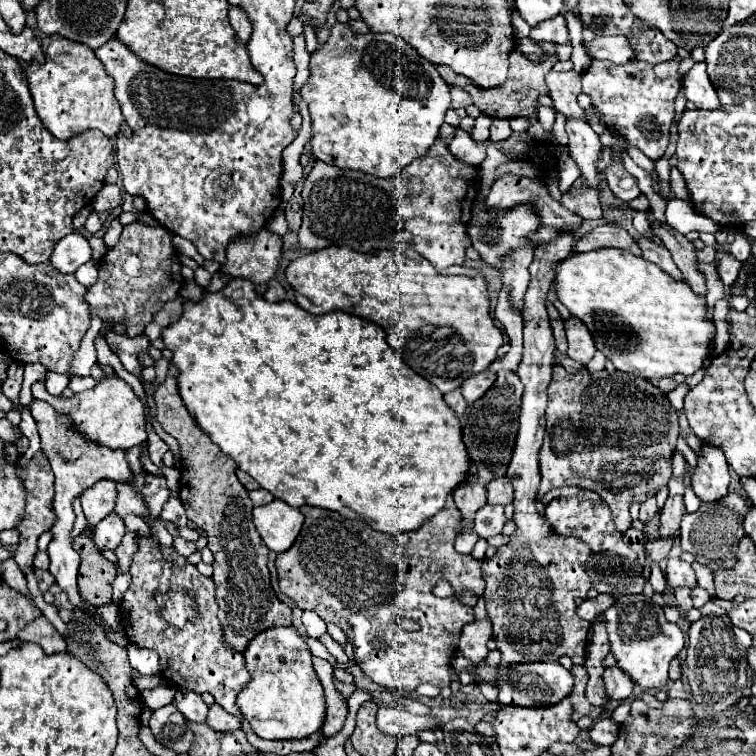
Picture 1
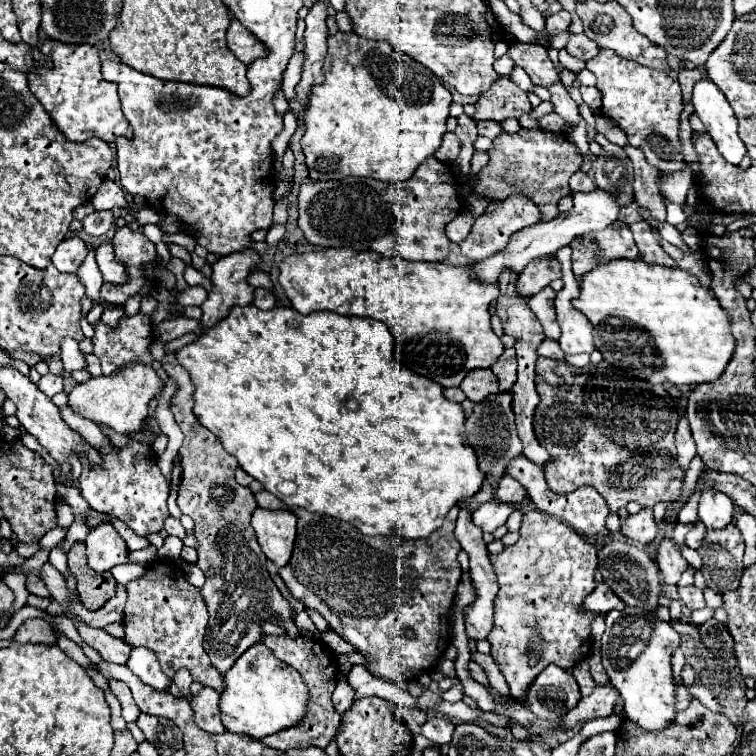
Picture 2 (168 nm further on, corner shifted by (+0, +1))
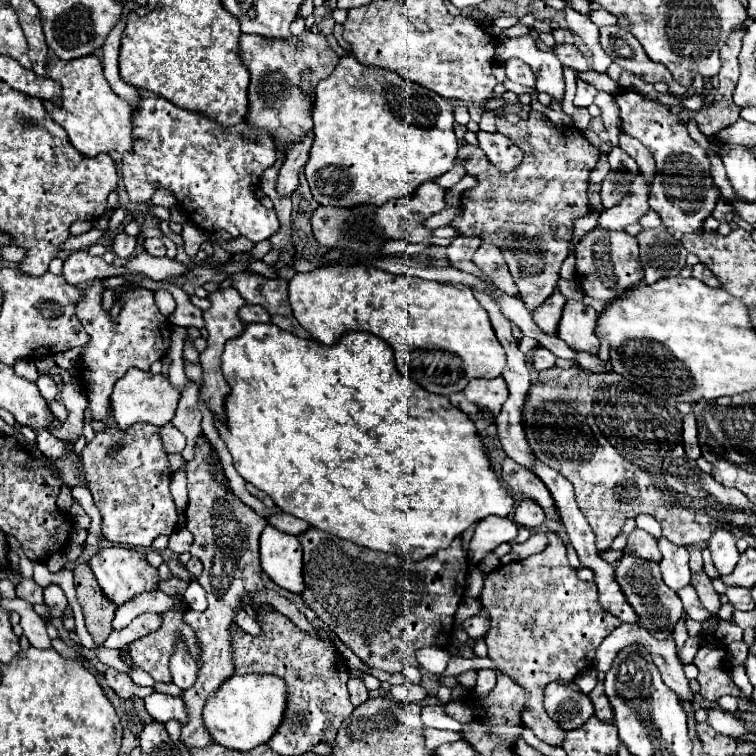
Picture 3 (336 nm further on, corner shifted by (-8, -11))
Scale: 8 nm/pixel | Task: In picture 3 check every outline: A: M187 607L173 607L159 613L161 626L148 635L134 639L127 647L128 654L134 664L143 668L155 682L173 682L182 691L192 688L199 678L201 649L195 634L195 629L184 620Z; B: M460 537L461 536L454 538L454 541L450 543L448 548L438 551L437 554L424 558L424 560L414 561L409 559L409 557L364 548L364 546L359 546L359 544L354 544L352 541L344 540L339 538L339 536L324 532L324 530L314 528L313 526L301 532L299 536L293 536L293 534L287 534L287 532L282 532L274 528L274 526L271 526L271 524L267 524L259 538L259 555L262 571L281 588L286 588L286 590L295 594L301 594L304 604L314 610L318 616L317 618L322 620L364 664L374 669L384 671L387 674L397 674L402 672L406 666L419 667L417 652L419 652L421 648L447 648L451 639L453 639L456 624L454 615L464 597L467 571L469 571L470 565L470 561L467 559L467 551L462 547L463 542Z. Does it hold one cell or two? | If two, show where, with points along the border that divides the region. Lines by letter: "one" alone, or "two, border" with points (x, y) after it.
A: two, border (198, 667), (181, 642), (175, 648), (168, 662), (172, 681)
B: two, border (298, 536), (297, 538), (302, 549), (302, 578), (304, 584), (301, 593)

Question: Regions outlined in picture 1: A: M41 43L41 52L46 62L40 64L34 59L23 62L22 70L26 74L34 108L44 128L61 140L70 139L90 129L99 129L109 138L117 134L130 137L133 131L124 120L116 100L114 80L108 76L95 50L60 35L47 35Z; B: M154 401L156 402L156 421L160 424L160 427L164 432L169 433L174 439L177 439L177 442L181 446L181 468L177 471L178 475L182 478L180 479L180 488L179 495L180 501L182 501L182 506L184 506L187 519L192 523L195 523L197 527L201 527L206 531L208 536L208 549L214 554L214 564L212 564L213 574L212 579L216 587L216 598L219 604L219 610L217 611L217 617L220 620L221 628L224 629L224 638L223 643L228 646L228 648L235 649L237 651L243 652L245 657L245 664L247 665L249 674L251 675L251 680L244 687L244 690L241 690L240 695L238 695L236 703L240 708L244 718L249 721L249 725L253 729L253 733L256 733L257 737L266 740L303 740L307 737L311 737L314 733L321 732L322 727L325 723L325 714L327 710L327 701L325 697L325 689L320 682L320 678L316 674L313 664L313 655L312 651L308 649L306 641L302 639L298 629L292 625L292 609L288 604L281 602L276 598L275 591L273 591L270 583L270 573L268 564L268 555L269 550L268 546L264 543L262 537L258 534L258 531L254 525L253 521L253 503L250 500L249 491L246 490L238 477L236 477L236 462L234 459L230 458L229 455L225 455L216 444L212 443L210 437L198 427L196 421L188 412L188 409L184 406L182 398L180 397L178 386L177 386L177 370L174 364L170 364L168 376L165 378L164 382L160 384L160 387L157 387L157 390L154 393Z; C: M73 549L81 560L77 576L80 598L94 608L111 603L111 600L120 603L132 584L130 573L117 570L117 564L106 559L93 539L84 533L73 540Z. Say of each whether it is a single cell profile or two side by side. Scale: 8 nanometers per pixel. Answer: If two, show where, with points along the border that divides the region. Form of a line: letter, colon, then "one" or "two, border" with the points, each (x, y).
A: one
B: two, border (291, 625), (277, 625), (264, 629), (245, 646), (243, 652)
C: two, border (118, 570), (111, 583), (112, 599)

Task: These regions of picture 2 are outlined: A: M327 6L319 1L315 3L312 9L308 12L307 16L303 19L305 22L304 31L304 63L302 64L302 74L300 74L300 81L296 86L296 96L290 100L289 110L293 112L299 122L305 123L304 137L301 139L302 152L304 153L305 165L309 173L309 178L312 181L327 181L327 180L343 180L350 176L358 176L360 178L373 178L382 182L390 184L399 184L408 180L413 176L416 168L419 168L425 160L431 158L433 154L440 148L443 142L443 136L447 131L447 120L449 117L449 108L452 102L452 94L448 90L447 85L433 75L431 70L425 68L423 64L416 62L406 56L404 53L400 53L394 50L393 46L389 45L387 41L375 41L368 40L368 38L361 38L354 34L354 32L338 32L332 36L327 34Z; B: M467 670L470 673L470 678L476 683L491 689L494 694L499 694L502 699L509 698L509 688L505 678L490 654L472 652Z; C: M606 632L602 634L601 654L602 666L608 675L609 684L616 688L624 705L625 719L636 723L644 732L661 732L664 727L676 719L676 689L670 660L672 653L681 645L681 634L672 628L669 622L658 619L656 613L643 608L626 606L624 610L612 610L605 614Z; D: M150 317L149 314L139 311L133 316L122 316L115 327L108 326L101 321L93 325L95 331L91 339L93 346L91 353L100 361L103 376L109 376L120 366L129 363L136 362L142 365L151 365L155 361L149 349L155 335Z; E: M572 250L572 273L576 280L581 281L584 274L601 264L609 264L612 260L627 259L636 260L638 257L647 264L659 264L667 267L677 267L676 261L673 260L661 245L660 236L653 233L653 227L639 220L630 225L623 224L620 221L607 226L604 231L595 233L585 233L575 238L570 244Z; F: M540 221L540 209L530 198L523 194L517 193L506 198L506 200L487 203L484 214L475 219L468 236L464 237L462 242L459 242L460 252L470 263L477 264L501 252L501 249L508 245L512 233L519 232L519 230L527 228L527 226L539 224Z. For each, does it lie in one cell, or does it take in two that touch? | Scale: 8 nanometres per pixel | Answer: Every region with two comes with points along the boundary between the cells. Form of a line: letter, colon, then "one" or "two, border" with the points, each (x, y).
A: two, border (329, 37), (322, 64), (323, 80), (310, 91), (304, 112), (305, 122)
B: two, border (470, 661), (475, 661), (481, 667), (487, 678), (488, 687)
C: one
D: one
E: two, border (629, 225), (628, 227), (639, 256)
F: one

